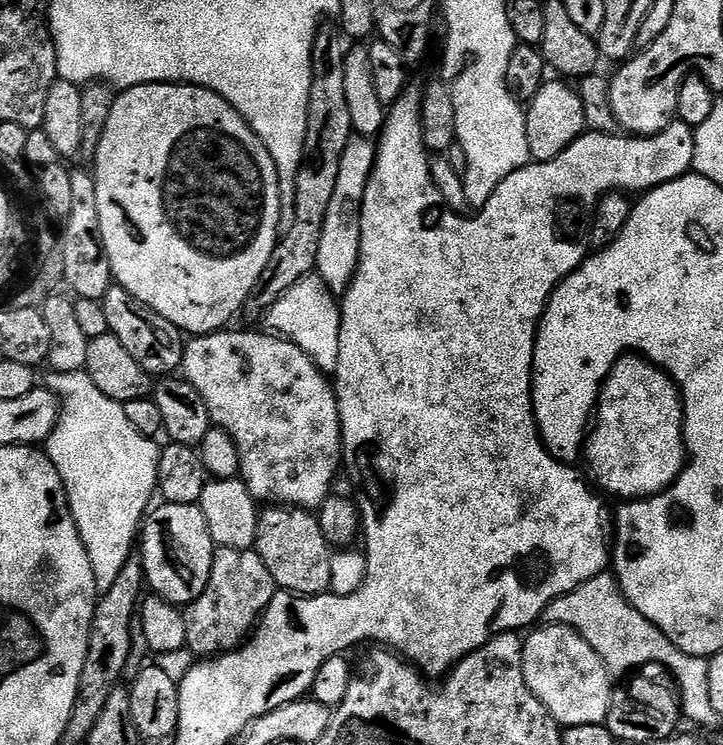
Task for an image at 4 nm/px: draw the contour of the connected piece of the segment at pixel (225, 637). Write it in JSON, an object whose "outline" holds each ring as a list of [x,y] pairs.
{"outline":[[[216,548],[212,554],[210,582],[206,582],[206,590],[184,612],[187,651],[192,651],[196,658],[215,658],[237,651],[249,639],[277,591],[266,562],[262,562],[255,550]]]}

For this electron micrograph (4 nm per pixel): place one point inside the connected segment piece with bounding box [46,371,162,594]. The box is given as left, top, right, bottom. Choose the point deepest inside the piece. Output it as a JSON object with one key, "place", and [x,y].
{"place":[109,470]}

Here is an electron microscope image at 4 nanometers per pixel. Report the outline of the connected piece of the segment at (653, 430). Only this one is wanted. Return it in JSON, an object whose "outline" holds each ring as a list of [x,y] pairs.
{"outline":[[[639,354],[624,356],[612,367],[600,389],[594,427],[586,437],[586,460],[587,456],[596,475],[595,483],[600,483],[610,495],[617,496],[617,501],[649,500],[672,487],[688,463],[688,450],[684,446],[684,398],[663,368],[651,364]]]}

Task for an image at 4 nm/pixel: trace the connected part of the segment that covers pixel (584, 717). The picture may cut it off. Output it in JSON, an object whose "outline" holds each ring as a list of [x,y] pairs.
{"outline":[[[544,624],[529,631],[524,640],[524,673],[526,686],[530,686],[534,698],[550,710],[561,726],[573,728],[607,721],[614,677],[602,658],[594,654],[594,646],[590,646],[590,642],[572,628]]]}

